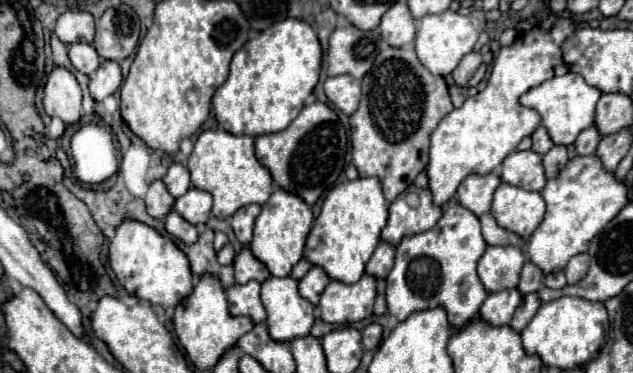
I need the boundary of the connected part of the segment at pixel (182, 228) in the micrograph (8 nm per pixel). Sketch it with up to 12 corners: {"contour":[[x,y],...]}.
{"contour":[[175,210],[165,218],[165,228],[183,244],[197,242],[193,224],[185,222]]}

